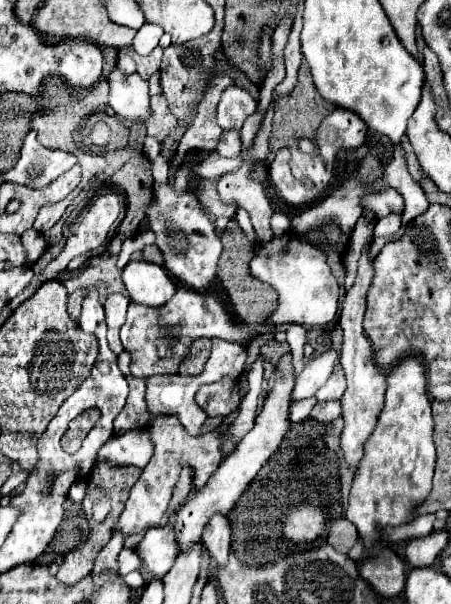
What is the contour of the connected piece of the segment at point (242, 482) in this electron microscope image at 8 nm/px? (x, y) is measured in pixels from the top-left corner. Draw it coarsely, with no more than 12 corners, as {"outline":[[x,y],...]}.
{"outline":[[292,353],[280,357],[254,429],[176,511],[180,551],[230,511],[290,429]]}

